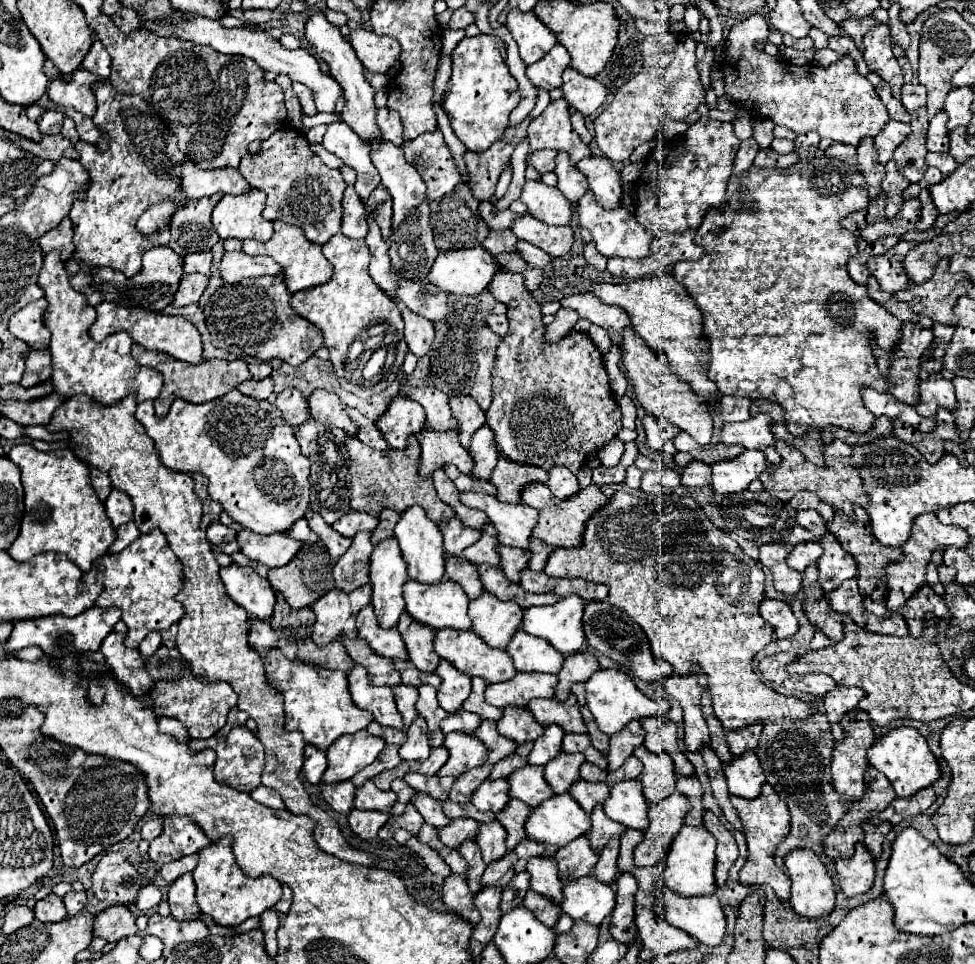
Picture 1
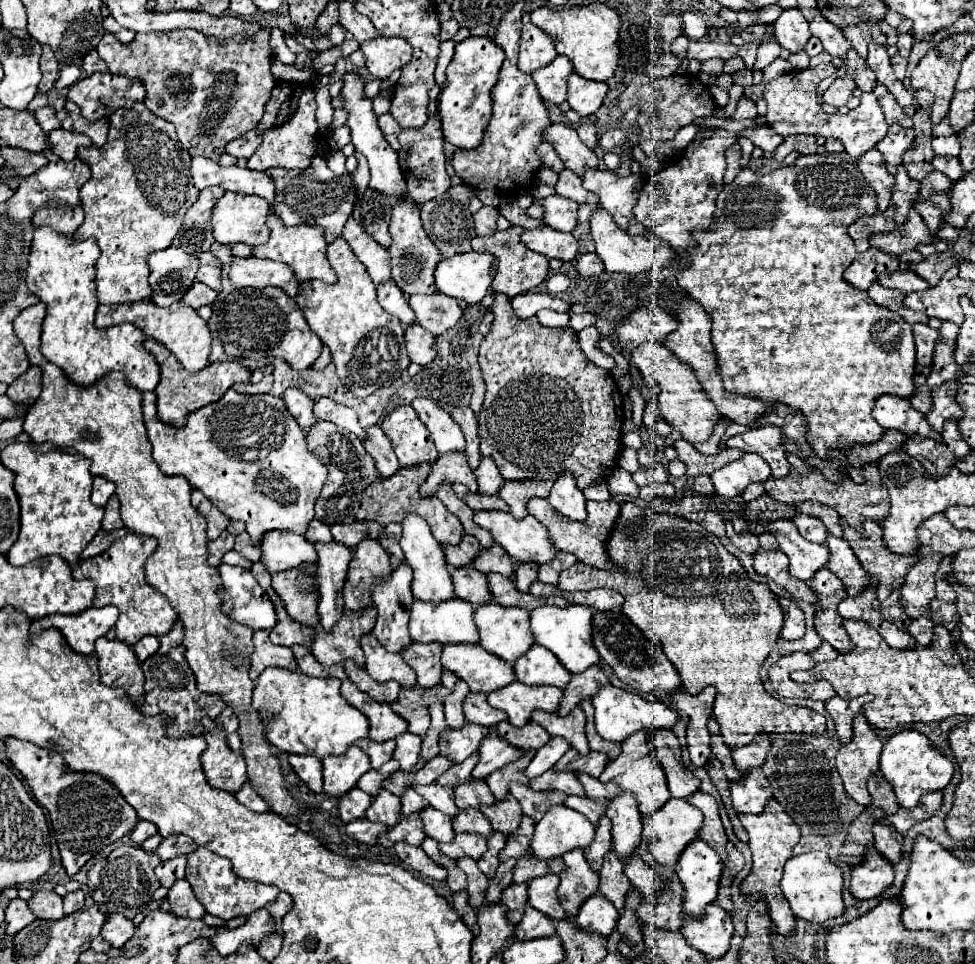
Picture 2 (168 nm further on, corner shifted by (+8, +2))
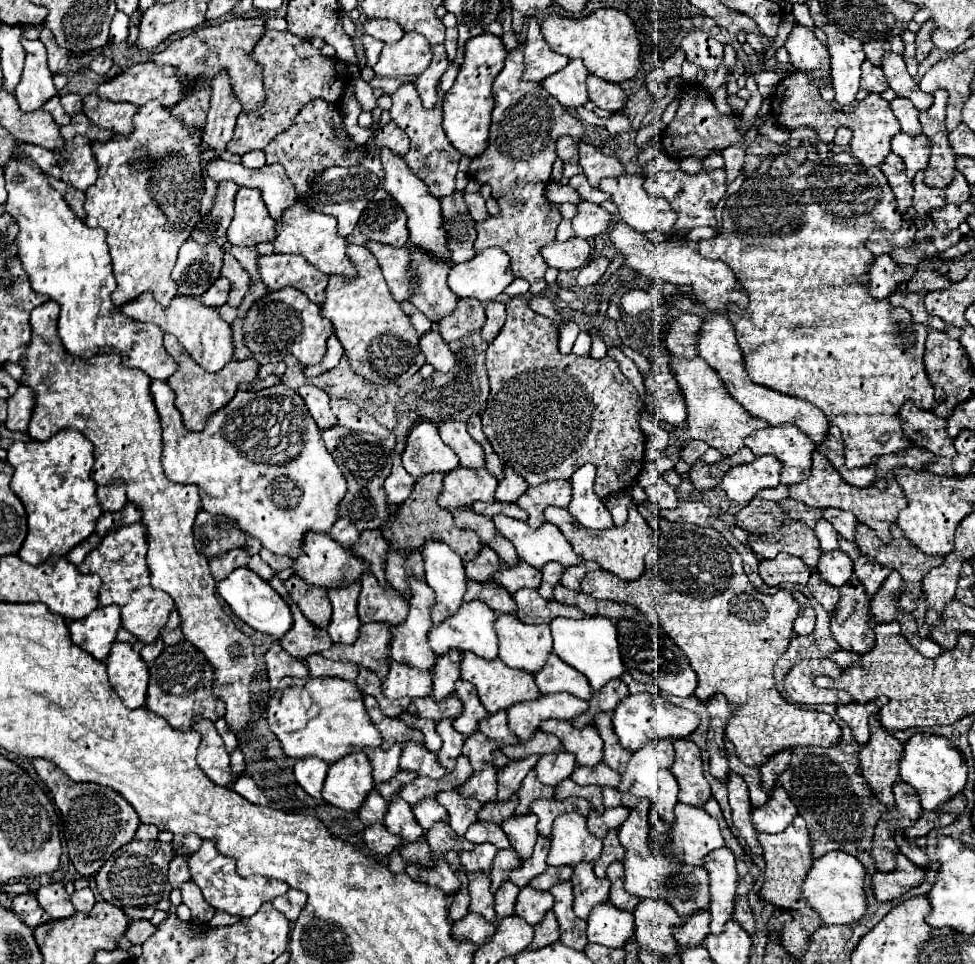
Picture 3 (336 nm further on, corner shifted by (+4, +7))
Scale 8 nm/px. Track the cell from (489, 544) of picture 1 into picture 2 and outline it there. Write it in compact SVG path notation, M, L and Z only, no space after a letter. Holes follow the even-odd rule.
M494 543L492 547L486 547L482 549L474 561L472 561L472 567L482 571L482 573L502 573L506 577L512 577L514 575L514 563L510 559L510 555L498 545Z

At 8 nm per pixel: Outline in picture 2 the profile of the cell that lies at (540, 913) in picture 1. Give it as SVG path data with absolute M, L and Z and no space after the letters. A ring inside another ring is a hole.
M530 903L524 905L524 915L514 929L518 939L534 939L534 937L550 937L556 935L556 921L534 909Z

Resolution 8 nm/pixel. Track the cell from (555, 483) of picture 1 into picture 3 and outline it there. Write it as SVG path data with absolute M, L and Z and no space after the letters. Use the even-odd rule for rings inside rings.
M584 464L572 476L572 502L568 512L586 528L608 530L612 528L612 516L598 500L594 492L594 464Z

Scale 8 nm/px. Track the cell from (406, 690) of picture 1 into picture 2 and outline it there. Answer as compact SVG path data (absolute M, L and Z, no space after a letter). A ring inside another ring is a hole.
M394 701L390 703L390 707L394 709L394 713L398 713L402 719L406 719L408 723L408 731L412 733L418 733L420 737L424 737L428 725L430 725L430 715L428 715L428 709L426 707L420 707L420 705L402 705L400 701Z

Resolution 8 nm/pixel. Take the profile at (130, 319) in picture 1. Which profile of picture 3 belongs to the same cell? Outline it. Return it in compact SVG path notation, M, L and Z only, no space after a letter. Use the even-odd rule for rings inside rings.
M142 294L138 300L120 306L120 310L134 318L136 322L154 322L162 328L162 332L170 332L178 338L178 342L186 348L186 352L208 372L222 370L230 360L234 360L232 346L232 328L220 318L218 308L206 306L196 296L176 296L168 308L158 304L152 294Z

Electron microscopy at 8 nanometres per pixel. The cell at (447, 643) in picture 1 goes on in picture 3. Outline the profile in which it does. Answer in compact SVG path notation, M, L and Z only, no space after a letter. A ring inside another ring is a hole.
M470 652L462 654L462 680L472 682L478 690L478 698L484 704L484 708L490 714L496 714L500 710L508 710L510 706L526 700L536 700L540 696L538 686L534 682L534 676L528 672L520 672L516 668L508 668L502 664L502 660L478 660L476 656L470 656Z

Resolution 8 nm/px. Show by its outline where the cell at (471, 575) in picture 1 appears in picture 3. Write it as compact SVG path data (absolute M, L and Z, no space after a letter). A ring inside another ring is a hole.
M490 582L490 584L468 584L468 590L464 594L466 602L472 600L482 600L484 604L488 604L492 610L502 612L502 614L514 614L516 612L516 602L512 600L512 596L502 590L502 586Z

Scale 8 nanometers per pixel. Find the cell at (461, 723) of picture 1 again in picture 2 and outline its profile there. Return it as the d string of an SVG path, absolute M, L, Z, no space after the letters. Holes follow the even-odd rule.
M466 723L460 729L446 727L440 735L440 753L450 757L454 763L464 761L468 755L476 753L480 747L480 741L486 737L488 727Z

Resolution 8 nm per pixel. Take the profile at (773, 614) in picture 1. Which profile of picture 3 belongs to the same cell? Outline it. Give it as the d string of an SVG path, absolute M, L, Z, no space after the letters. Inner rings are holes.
M802 606L796 622L794 622L794 632L796 634L810 634L814 630L814 624L816 624L816 616L814 616L814 610L812 606Z

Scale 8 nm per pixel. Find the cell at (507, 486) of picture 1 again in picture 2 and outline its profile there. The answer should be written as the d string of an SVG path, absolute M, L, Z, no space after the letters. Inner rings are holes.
M524 479L524 481L504 481L498 495L508 503L510 513L514 517L526 517L526 501L530 497L548 497L552 487L552 481L536 481L536 479Z

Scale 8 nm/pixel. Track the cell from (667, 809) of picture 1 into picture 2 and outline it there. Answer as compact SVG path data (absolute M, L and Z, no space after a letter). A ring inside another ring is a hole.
M672 797L652 817L643 816L642 824L642 838L650 843L650 851L654 859L660 865L674 865L674 861L678 859L678 853L682 853L682 849L696 837L702 825L702 813L694 805L690 805L686 799Z

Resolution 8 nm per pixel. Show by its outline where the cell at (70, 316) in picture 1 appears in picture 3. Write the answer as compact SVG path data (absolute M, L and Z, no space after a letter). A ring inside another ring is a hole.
M18 142L4 166L4 180L8 190L8 200L4 204L6 212L20 226L16 242L22 266L34 292L48 294L60 304L58 332L64 348L80 358L124 352L126 368L138 368L152 380L168 380L178 364L164 350L164 334L158 324L130 320L110 298L116 290L116 278L106 248L106 232L102 232L102 228L88 228L74 212L70 212L62 194L48 184L48 176L28 156L20 154Z

